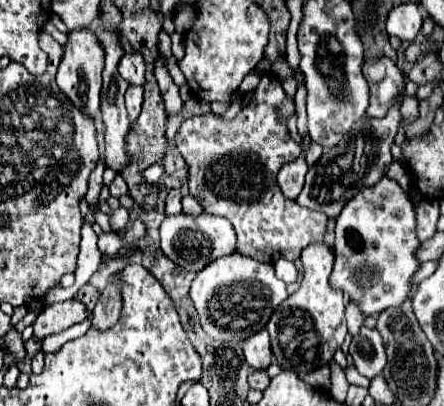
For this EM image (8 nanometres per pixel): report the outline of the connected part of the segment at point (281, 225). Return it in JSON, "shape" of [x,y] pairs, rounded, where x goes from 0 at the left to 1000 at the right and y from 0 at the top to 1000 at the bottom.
{"shape":[[[601,180],[588,195],[583,214],[570,224],[565,254],[547,264],[529,293],[511,298],[480,278],[439,283],[412,298],[412,308],[394,333],[394,357],[426,411],[426,480],[453,500],[457,525],[516,539],[534,569],[538,623],[583,638],[592,648],[615,648],[628,633],[669,643],[691,603],[727,599],[736,574],[741,534],[718,520],[678,510],[673,500],[637,485],[619,441],[619,431],[642,401],[678,382],[678,362],[651,337],[646,323],[646,293],[660,283],[664,283],[664,244],[637,224],[628,195],[615,180]]]}

